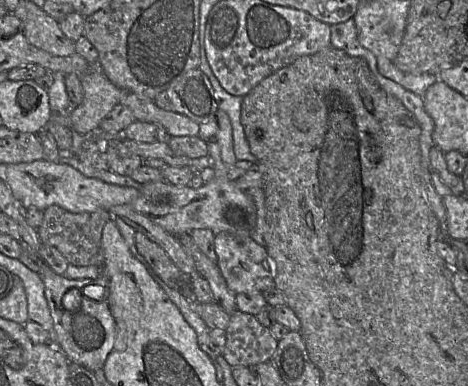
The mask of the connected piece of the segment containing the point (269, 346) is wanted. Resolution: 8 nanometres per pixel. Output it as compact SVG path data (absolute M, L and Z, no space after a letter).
M237 310L230 315L225 336L221 355L232 367L253 367L270 361L278 346L270 328L259 323L254 315Z

